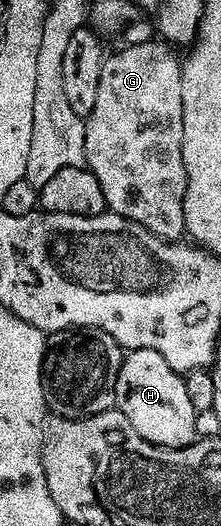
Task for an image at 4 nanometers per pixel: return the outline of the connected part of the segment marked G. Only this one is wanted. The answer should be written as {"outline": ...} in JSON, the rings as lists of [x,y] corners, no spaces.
{"outline":[[[160,40],[138,44],[137,46],[125,45],[123,49],[118,51],[117,54],[109,53],[104,59],[102,84],[98,84],[98,105],[94,107],[94,112],[86,120],[87,169],[92,171],[92,174],[98,180],[98,184],[102,184],[102,192],[106,196],[108,210],[111,213],[122,216],[131,222],[142,224],[142,228],[154,232],[154,236],[158,236],[166,242],[175,242],[183,239],[186,234],[184,228],[186,224],[184,201],[188,191],[188,173],[184,163],[184,113],[182,112],[182,76],[184,75],[184,68],[182,58],[176,55],[179,53],[171,45]]]}

